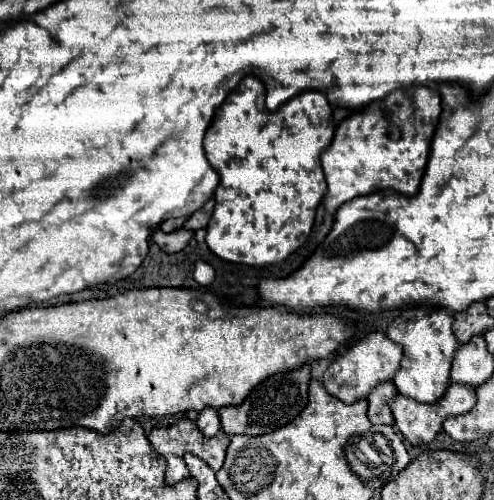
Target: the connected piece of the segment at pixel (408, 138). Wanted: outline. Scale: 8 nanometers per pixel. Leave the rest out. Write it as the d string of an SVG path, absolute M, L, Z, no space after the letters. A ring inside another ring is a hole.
M423 87L415 89L411 97L407 97L407 93L391 93L383 105L379 101L379 105L371 105L367 113L351 113L347 119L343 119L335 129L331 145L321 155L321 165L327 177L327 193L323 197L325 209L335 213L345 201L383 189L393 189L407 197L417 193L439 115L439 91L433 87ZM389 127L397 127L401 137L391 139Z

